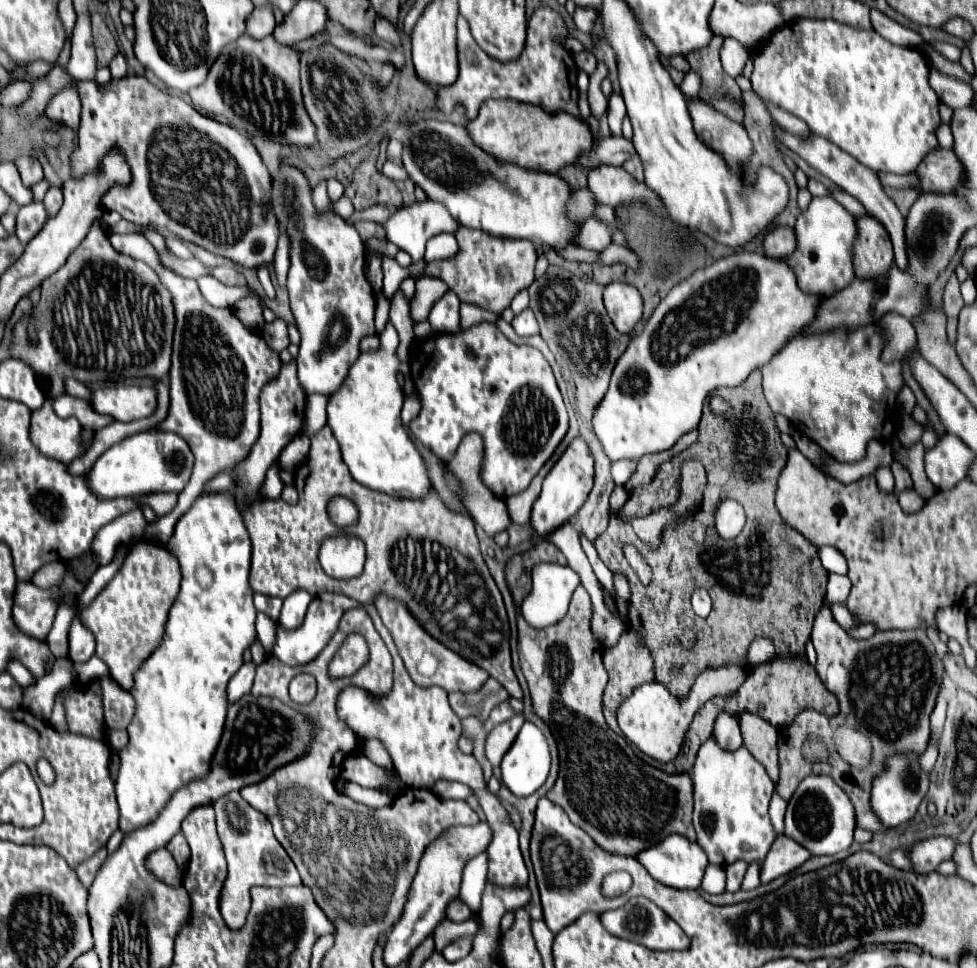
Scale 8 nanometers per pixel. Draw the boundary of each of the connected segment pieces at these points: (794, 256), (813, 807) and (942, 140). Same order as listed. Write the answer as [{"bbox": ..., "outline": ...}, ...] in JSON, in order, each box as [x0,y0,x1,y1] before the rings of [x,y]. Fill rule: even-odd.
[{"bbox":[782,197,858,295],"outline":[[[814,197],[808,209],[798,217],[794,233],[796,249],[782,261],[796,273],[798,287],[806,295],[832,295],[854,281],[852,249],[858,227],[854,215],[850,215],[834,197]]]},{"bbox":[784,775,856,855],"outline":[[[826,775],[806,777],[798,785],[792,799],[788,801],[784,823],[784,835],[798,841],[812,855],[834,855],[846,851],[852,843],[852,833],[856,827],[854,809],[848,795]]]},{"bbox":[936,123,952,147],"outline":[[[940,123],[938,125],[936,139],[938,139],[938,145],[940,147],[952,147],[952,133],[950,133],[950,127],[946,123]]]}]

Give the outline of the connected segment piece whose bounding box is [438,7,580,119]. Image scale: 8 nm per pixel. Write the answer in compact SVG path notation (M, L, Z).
M538 7L528 23L528 37L526 47L522 55L516 61L496 61L488 57L470 35L470 27L464 17L458 19L458 59L460 59L460 75L454 85L448 85L438 91L438 109L446 115L454 111L458 103L466 107L468 119L474 119L478 115L478 109L482 101L486 99L518 99L526 103L540 105L544 111L568 111L576 117L578 113L578 93L576 91L576 67L572 67L572 55L564 49L564 39L568 37L568 27L564 23L564 17L550 9L550 7Z

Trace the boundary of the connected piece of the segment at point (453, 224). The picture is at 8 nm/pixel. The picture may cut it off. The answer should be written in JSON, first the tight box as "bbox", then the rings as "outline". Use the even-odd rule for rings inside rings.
{"bbox":[384,201,460,261],"outline":[[[416,201],[412,205],[406,205],[384,223],[386,237],[396,243],[398,249],[406,251],[412,261],[424,257],[426,241],[432,235],[438,235],[442,231],[454,233],[458,225],[460,223],[452,219],[446,207],[436,201]]]}

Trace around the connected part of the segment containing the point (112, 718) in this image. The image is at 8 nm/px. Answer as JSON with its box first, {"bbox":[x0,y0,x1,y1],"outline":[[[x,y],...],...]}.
{"bbox":[102,677,134,729],"outline":[[[102,677],[102,695],[104,695],[104,719],[108,729],[124,729],[128,727],[134,715],[134,699],[132,695],[114,683],[112,677]]]}

